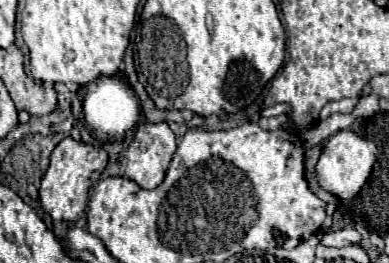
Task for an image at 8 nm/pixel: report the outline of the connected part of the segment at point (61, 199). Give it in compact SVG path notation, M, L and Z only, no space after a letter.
M72 137L62 139L54 147L50 155L50 167L42 177L40 203L44 211L48 211L54 221L76 221L84 213L88 205L88 191L92 185L98 183L106 163L108 163L108 153L102 147L86 145L82 141L74 141Z

